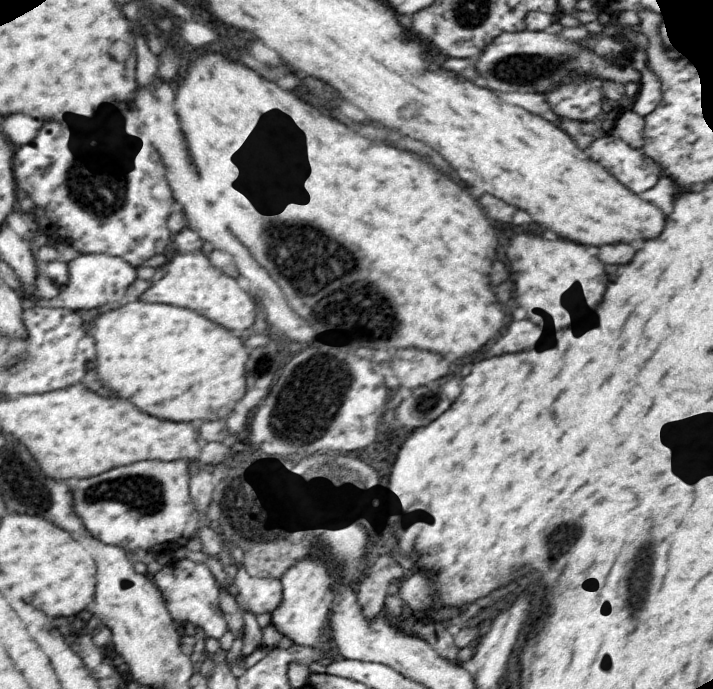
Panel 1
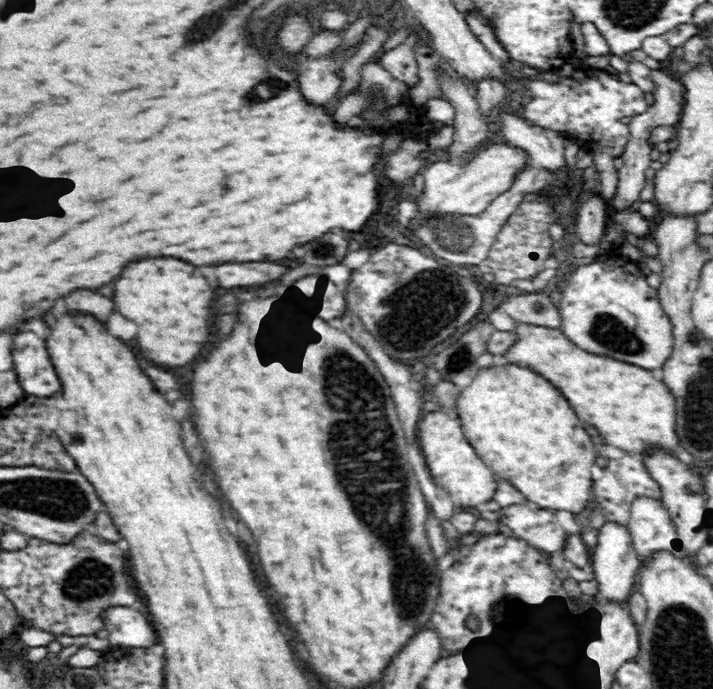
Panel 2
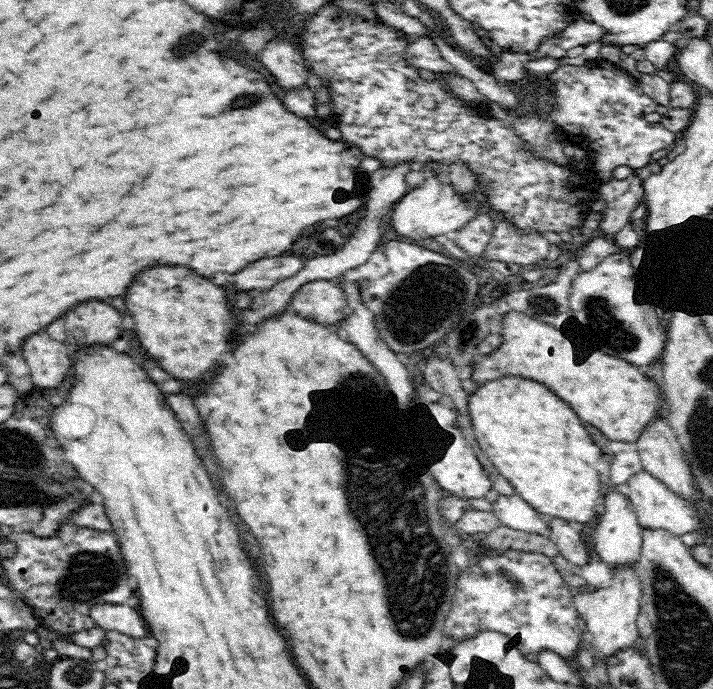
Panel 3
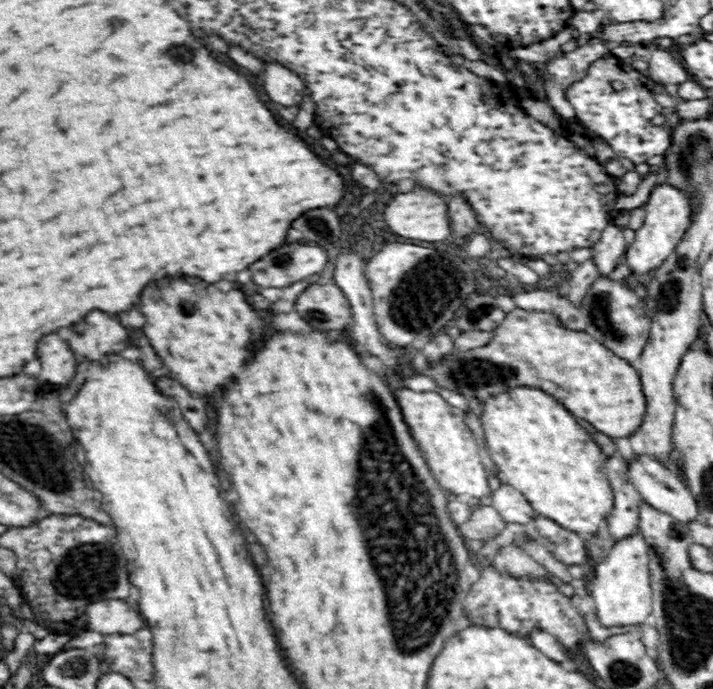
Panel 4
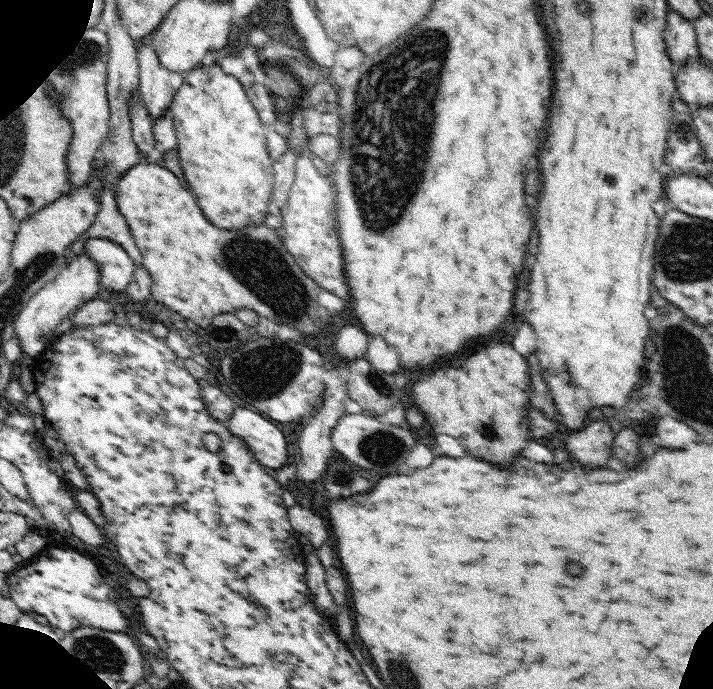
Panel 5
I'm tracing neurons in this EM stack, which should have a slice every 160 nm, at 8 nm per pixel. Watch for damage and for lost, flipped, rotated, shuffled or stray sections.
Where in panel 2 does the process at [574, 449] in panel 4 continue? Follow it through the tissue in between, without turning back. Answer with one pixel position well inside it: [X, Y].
[522, 427]

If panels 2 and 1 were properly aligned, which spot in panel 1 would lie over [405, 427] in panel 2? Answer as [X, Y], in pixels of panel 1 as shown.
[277, 303]

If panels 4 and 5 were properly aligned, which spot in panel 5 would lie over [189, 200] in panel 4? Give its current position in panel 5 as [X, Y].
[451, 545]

